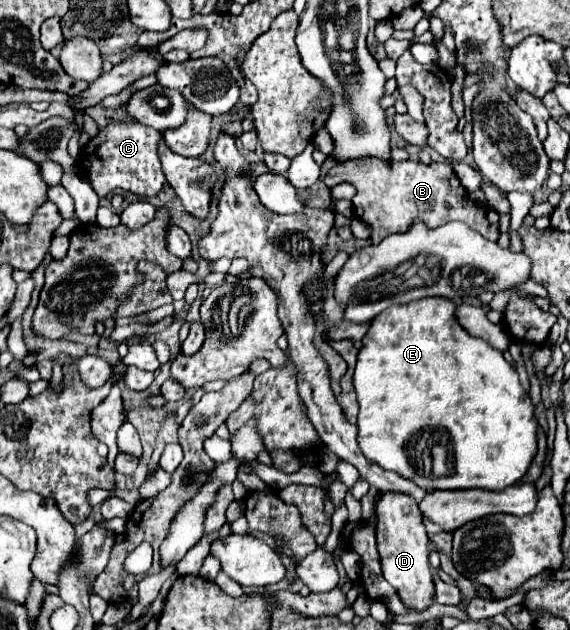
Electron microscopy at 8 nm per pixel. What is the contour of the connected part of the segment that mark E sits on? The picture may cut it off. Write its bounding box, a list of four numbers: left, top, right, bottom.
[354,298,538,490]

